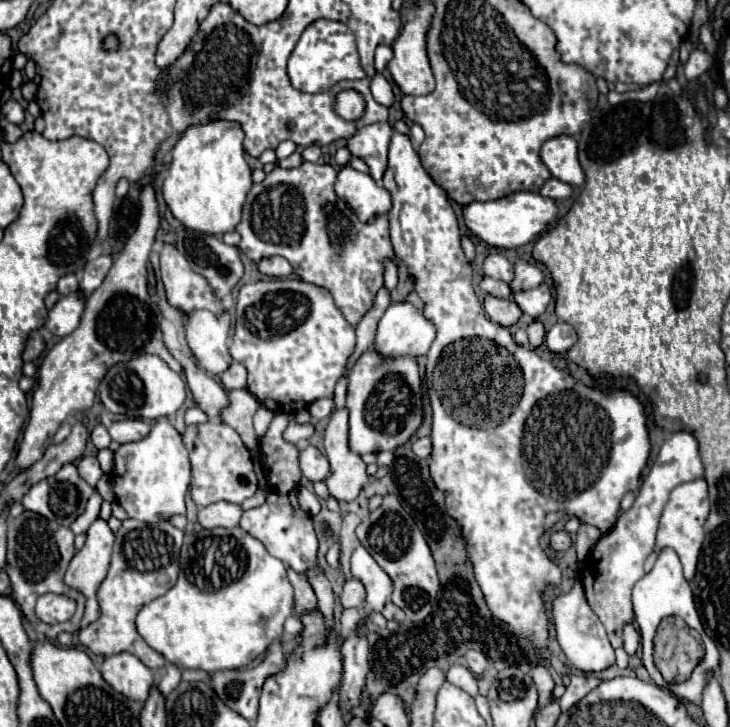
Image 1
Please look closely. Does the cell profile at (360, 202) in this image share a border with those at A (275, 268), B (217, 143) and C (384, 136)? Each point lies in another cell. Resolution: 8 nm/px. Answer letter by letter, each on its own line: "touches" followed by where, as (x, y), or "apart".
A: apart
B: apart
C: touches (374, 179)

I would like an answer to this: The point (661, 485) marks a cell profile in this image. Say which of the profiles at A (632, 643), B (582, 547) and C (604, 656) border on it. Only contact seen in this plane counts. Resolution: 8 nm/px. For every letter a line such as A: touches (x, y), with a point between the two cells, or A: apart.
A: touches (621, 632)
B: touches (592, 547)
C: touches (596, 614)

